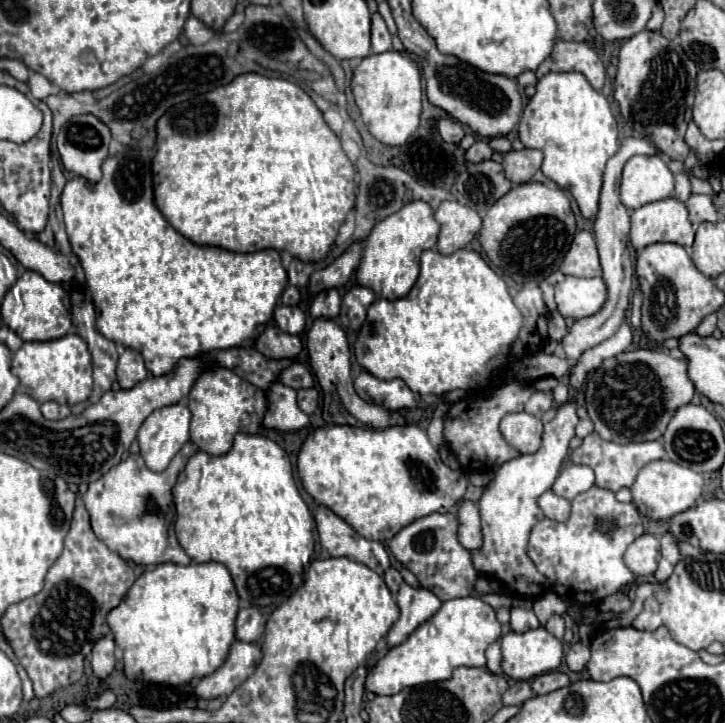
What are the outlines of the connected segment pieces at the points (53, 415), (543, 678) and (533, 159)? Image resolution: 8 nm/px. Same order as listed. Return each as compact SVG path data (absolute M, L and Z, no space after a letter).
M44 402L40 406L44 418L48 420L64 420L70 414L70 408L66 404L58 404L58 402Z
M548 672L548 674L540 674L538 678L532 680L532 690L536 694L550 694L558 688L564 688L570 684L568 674L564 672Z
M520 150L520 152L506 152L502 168L506 172L506 178L514 184L524 184L528 182L536 170L540 170L542 164L542 152L540 150Z

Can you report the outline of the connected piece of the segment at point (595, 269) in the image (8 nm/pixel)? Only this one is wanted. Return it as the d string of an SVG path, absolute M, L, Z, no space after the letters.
M582 230L576 234L560 270L562 274L568 274L568 276L582 276L582 278L602 276L600 262L598 262L598 250L596 250L592 232Z

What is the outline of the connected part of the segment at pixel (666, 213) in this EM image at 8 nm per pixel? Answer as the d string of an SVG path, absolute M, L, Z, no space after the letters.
M674 198L644 204L630 214L630 244L642 250L648 244L674 242L692 246L694 228L688 222L688 210Z

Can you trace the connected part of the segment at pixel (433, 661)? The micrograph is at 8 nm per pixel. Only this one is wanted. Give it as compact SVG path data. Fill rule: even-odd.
M466 596L466 598L454 598L440 606L440 610L428 618L424 624L420 624L400 646L388 650L388 654L374 664L374 668L368 672L366 678L366 690L382 696L398 694L404 688L426 684L426 682L440 682L448 680L452 676L452 670L458 666L484 666L486 656L484 650L488 644L496 642L500 638L500 622L496 620L496 612L492 606L488 606L478 596Z

